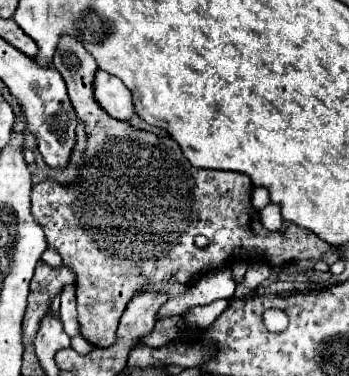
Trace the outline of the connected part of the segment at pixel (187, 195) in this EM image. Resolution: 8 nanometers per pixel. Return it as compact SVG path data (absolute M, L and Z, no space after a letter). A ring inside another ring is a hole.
M63 36L57 44L57 50L55 50L55 56L53 56L53 68L63 76L65 84L67 84L67 90L69 90L69 98L71 98L71 104L79 116L79 120L85 124L87 128L87 134L89 134L89 146L87 146L87 156L85 156L85 164L81 168L81 174L79 174L79 180L77 184L73 186L61 186L57 182L51 182L51 180L45 180L37 186L33 186L33 194L31 194L31 212L33 216L37 218L37 222L41 224L45 236L47 236L47 244L57 250L63 258L63 264L67 264L69 268L73 268L73 272L77 274L77 310L79 310L79 326L81 326L81 336L91 342L93 346L97 348L109 348L111 344L115 344L117 340L117 326L119 326L119 320L127 308L127 302L133 298L135 290L147 282L161 282L161 280L171 280L171 282L179 282L179 284L185 284L189 286L191 280L195 276L201 276L205 272L211 272L211 270L219 270L223 266L227 266L229 262L229 256L231 256L231 264L239 262L239 260L247 260L249 256L267 256L267 262L273 266L273 264L287 264L287 262L297 262L297 260L305 260L305 258L315 258L319 260L323 252L327 252L331 246L327 242L323 242L321 238L317 238L311 230L307 228L301 228L301 226L295 226L295 224L289 224L289 228L281 234L281 232L269 232L267 228L263 228L263 224L259 222L259 214L257 214L257 232L251 224L251 216L249 212L255 212L253 206L251 206L251 192L253 192L253 186L251 186L251 180L245 176L245 174L239 174L239 172L223 172L223 170L203 170L203 168L195 168L189 164L189 160L183 156L179 144L175 140L171 140L169 136L155 136L151 132L141 132L141 130L133 130L127 122L121 122L121 120L115 120L111 118L109 114L101 112L101 108L97 106L95 98L93 98L93 78L95 78L95 72L97 72L97 64L95 64L95 58L83 48L83 44L79 40L75 40L73 36ZM113 164L121 164L119 168L113 168ZM141 204L141 212L135 212L135 206ZM145 224L167 224L167 236L165 234L157 234L153 236L153 232L145 226ZM195 236L207 236L209 240L209 246L207 248L197 248L195 246Z

